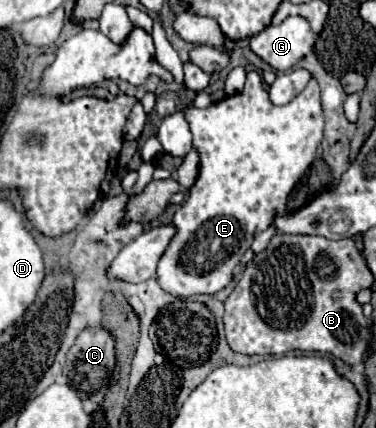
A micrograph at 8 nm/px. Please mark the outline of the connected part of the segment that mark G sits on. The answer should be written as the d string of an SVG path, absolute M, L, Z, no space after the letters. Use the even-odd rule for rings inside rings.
M291 16L279 26L267 26L249 40L249 48L277 72L291 70L303 56L313 52L313 46L315 36L301 16Z

